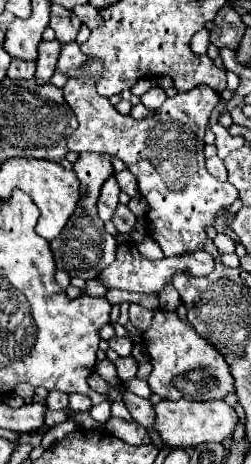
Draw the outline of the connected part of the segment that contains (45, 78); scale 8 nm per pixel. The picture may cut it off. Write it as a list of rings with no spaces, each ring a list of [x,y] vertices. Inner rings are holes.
[[[41,40],[39,42],[39,56],[37,56],[37,72],[35,78],[39,82],[49,82],[53,72],[55,72],[55,64],[59,60],[59,52],[61,52],[61,44],[57,40]]]

